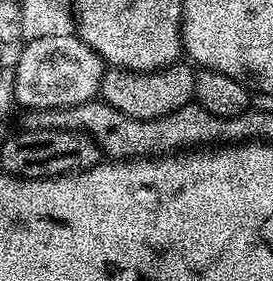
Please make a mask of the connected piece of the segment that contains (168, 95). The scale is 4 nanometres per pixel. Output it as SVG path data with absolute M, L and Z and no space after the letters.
M185 63L169 64L167 68L158 68L154 72L128 72L124 68L110 68L102 74L101 99L116 106L120 114L128 114L141 120L172 114L172 110L180 110L180 106L194 100L195 69Z

